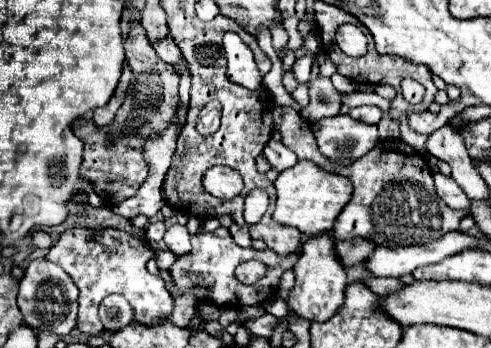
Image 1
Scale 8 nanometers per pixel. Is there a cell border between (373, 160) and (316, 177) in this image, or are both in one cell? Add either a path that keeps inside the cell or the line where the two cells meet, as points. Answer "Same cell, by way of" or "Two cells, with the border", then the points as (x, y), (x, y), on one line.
Two cells, with the border (298, 159), (310, 160), (323, 168), (323, 170), (342, 174), (352, 182), (353, 193), (351, 199), (341, 210), (339, 216), (337, 216), (331, 234)

